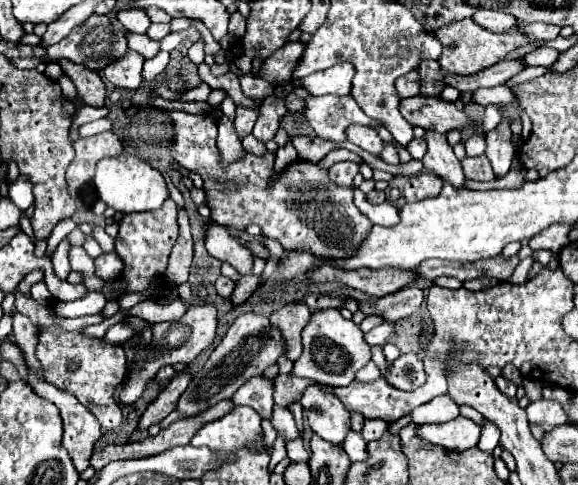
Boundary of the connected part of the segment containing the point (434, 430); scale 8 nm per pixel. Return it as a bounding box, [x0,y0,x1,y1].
[416,416,480,450]

